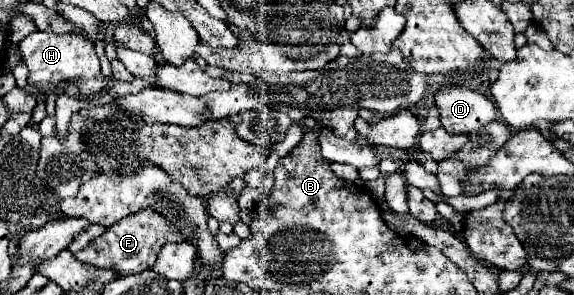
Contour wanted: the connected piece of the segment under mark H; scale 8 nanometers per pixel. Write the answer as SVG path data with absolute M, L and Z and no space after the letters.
M34 31L28 37L24 37L18 43L18 49L22 53L22 61L28 65L28 83L30 85L38 85L38 87L50 87L50 85L58 85L60 81L66 79L80 79L80 87L78 91L70 91L70 93L94 93L102 89L102 71L100 71L100 59L96 55L94 43L88 41L82 35L76 33L52 33L52 31Z

